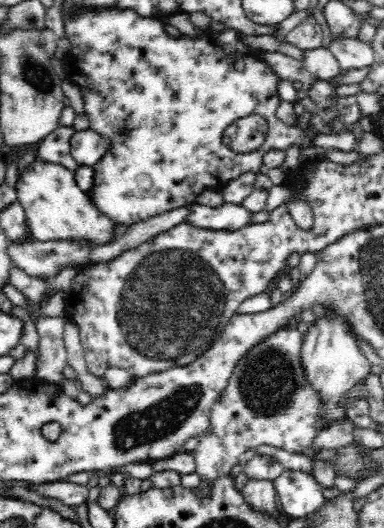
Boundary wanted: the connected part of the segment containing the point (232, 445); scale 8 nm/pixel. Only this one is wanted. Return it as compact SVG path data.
M296 328L280 329L252 347L252 351L236 365L227 388L212 408L209 431L199 437L199 443L191 452L195 457L196 472L201 475L200 486L230 474L246 450L270 445L298 453L319 435L322 428L317 422L316 392L308 388L301 368L302 342L303 334Z

